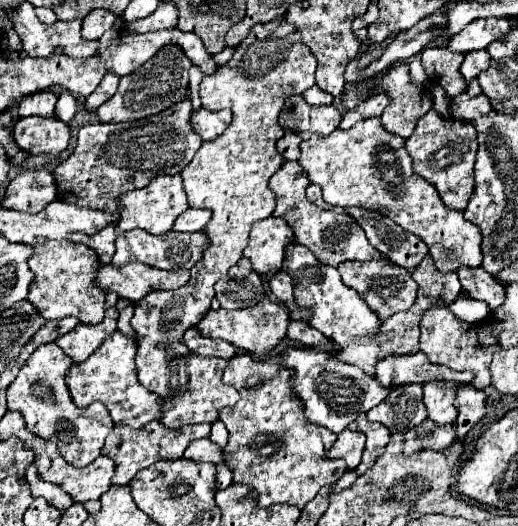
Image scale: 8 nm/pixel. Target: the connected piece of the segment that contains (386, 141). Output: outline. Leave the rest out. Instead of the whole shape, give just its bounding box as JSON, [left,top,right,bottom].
[298,118,482,272]

